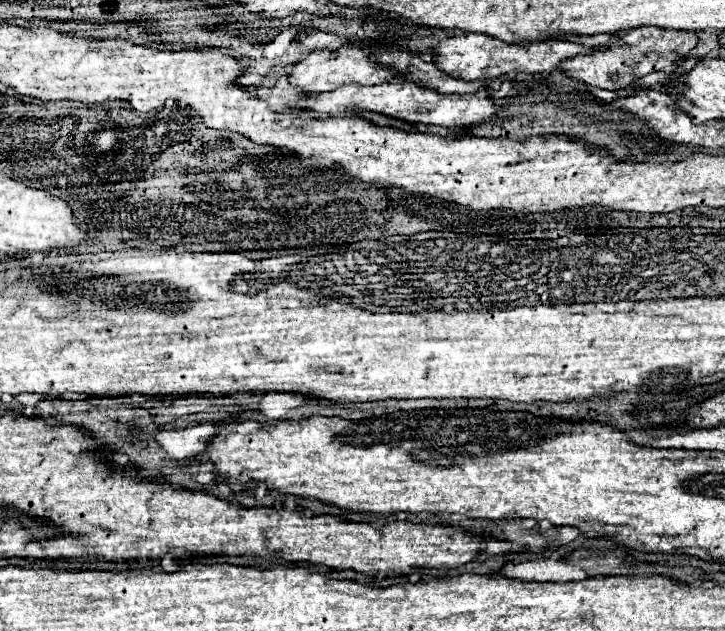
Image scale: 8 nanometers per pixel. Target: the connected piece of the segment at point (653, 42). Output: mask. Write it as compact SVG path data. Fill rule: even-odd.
M642 26L636 30L630 30L622 40L612 40L606 44L604 50L598 50L594 54L578 54L576 58L564 60L560 68L572 76L578 78L590 86L606 88L606 90L622 90L628 84L632 84L636 78L646 76L650 72L674 70L674 62L684 58L694 46L698 36L694 32L684 30L662 30L656 26Z

